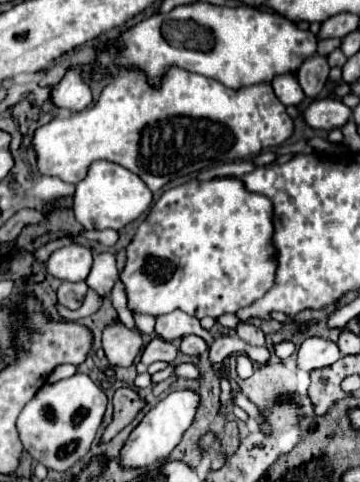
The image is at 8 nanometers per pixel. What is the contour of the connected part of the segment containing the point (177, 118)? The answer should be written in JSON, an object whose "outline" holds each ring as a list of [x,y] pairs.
{"outline":[[[169,67],[161,85],[151,85],[143,71],[127,69],[127,73],[115,77],[101,93],[93,107],[73,113],[71,117],[57,117],[33,133],[31,147],[37,157],[37,169],[41,175],[59,177],[65,183],[77,185],[93,161],[107,159],[139,175],[151,191],[159,191],[163,185],[177,177],[193,175],[195,171],[209,169],[217,163],[245,159],[257,155],[261,149],[275,147],[289,139],[293,133],[293,121],[285,113],[285,105],[275,97],[269,83],[257,83],[241,89],[229,89],[217,79],[185,71],[181,67]]]}

